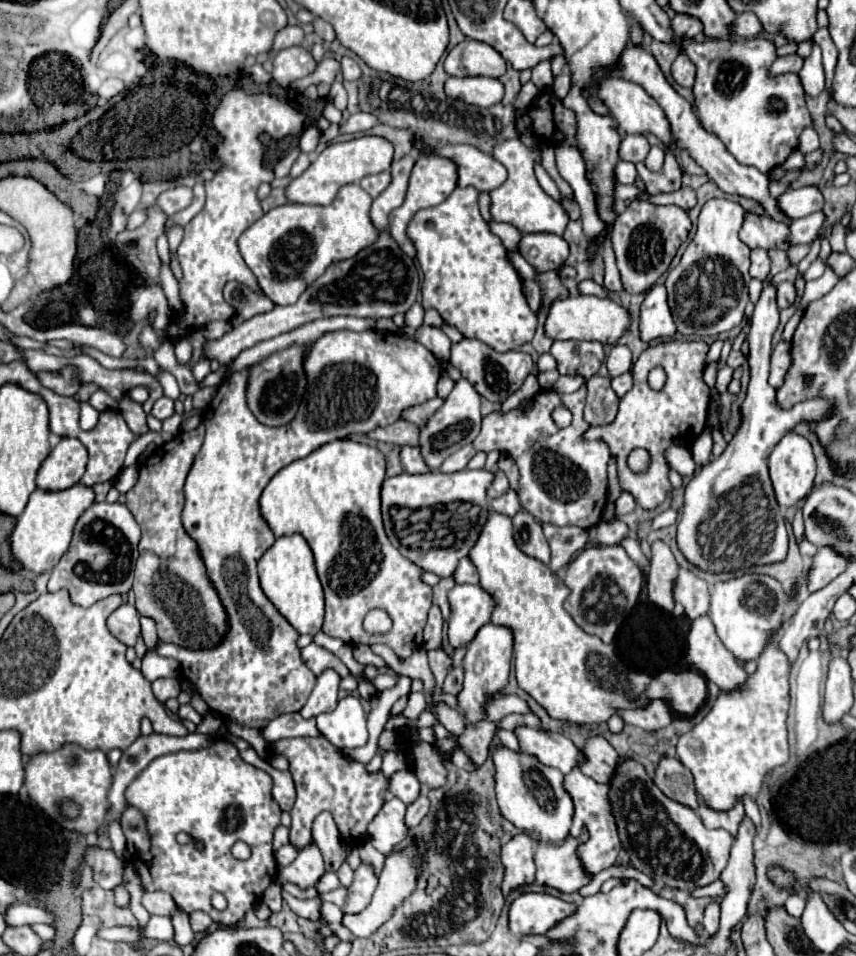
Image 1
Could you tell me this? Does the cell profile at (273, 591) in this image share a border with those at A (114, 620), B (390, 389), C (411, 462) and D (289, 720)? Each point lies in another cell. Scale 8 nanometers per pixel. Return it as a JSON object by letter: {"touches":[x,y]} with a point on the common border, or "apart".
{"A":"apart","B":{"touches":[267,596]},"C":"apart","D":"apart"}

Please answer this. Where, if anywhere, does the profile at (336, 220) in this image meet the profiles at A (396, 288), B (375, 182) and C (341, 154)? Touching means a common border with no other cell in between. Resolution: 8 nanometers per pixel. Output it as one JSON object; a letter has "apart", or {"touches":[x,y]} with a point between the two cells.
{"A":{"touches":[325,270]},"B":{"touches":[365,191]},"C":{"touches":[320,204]}}

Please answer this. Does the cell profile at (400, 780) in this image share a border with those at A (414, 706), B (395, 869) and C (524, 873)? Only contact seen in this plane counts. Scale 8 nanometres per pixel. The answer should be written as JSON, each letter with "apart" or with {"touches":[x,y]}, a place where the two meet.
{"A":"apart","B":"apart","C":"apart"}

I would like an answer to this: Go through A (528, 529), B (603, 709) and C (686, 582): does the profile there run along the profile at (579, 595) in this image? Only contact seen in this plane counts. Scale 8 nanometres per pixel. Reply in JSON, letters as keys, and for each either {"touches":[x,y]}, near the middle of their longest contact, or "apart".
{"A":"apart","B":{"touches":[573,618]},"C":"apart"}

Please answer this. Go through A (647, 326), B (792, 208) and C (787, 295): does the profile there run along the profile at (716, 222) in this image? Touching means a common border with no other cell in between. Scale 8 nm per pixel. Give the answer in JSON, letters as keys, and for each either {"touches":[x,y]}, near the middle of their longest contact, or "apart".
{"A":{"touches":[669,308]},"B":"apart","C":"apart"}

